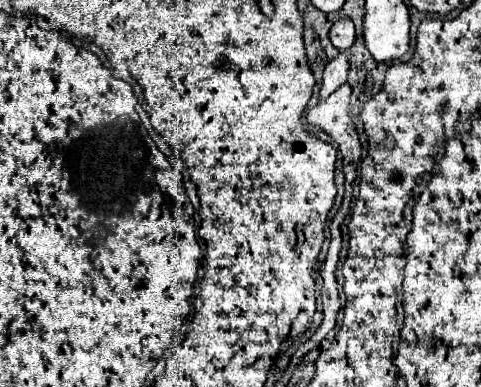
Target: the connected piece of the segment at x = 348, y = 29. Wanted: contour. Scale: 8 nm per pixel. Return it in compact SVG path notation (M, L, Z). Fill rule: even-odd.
M339 18L331 28L331 42L337 50L347 50L355 42L355 26L349 18Z

